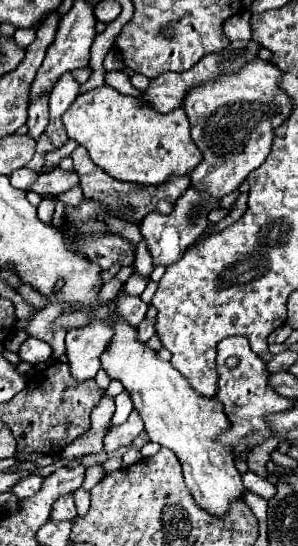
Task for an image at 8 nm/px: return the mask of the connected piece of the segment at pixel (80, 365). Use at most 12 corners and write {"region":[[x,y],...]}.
{"region":[[110,319],[66,333],[70,373],[86,381],[98,373],[110,345]]}

